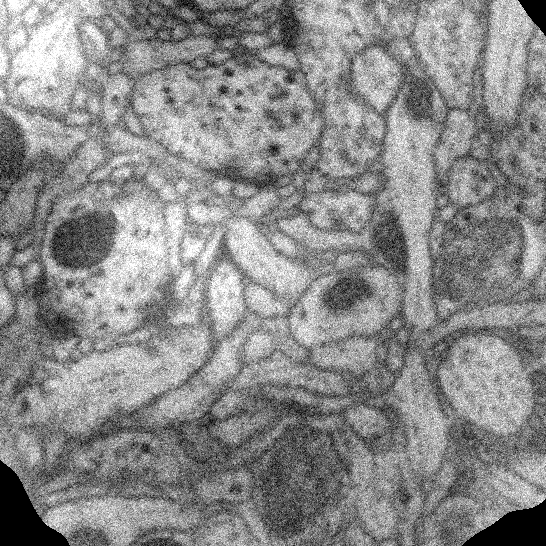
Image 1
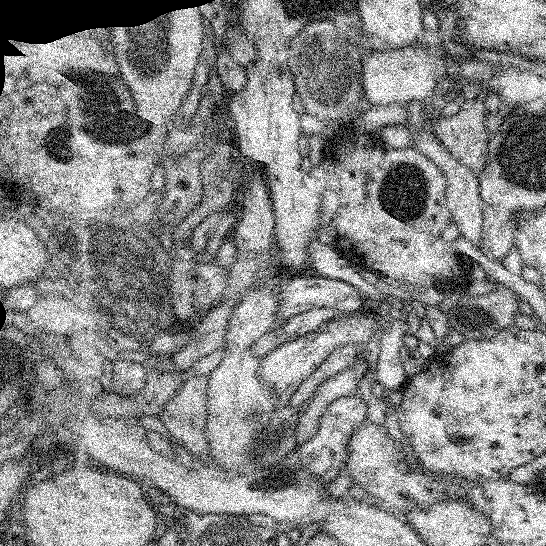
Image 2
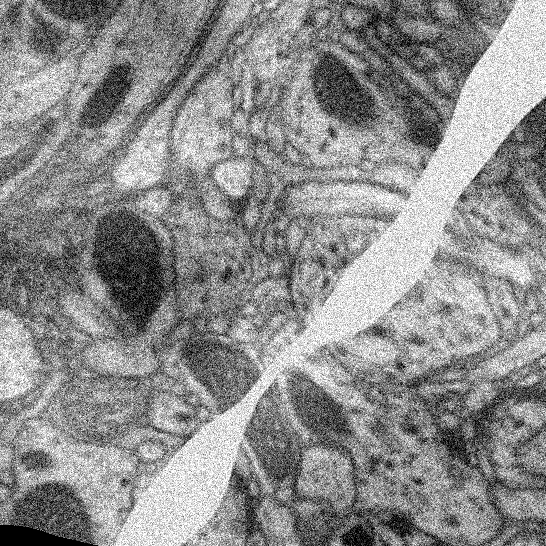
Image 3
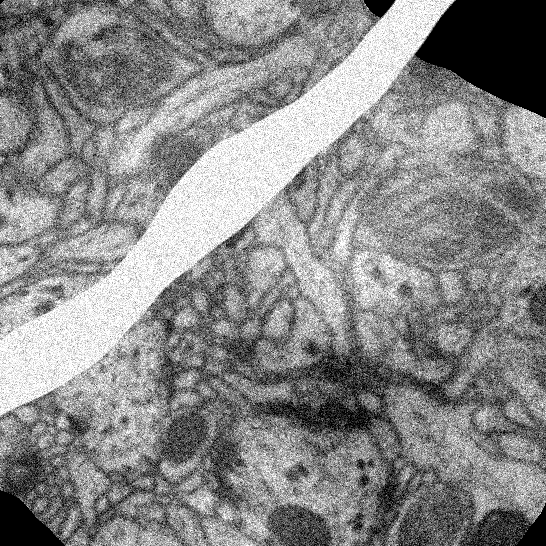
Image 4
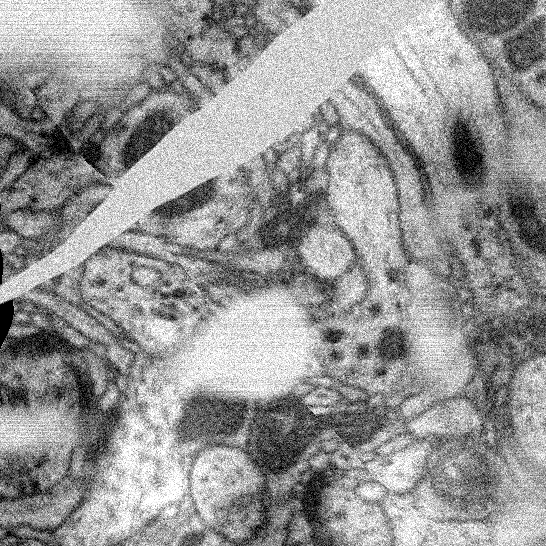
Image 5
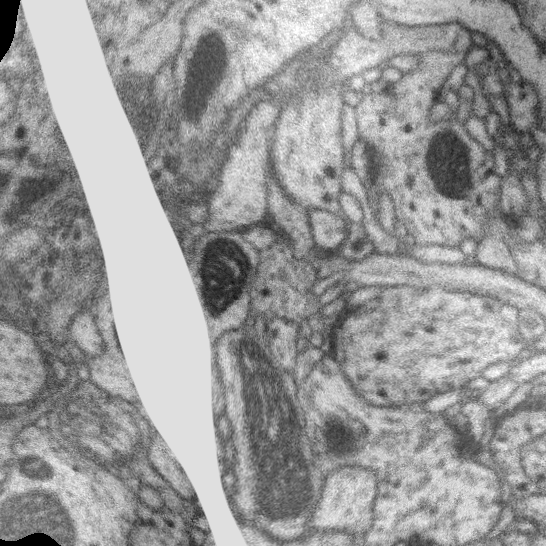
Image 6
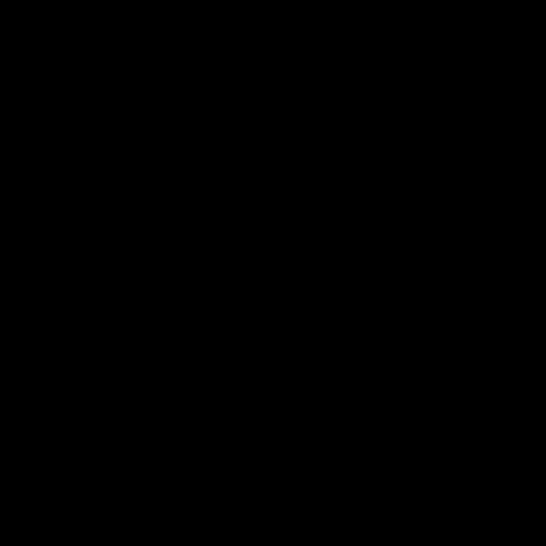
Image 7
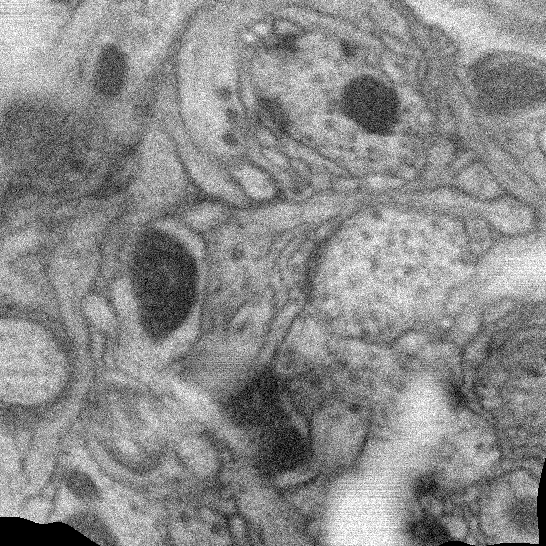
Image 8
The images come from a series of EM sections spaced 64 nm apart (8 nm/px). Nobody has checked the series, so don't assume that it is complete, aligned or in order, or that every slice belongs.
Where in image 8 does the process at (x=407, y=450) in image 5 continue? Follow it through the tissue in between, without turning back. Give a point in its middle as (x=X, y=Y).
(x=200, y=458)

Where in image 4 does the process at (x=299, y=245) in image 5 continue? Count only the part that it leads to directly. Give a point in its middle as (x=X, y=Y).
(x=309, y=338)

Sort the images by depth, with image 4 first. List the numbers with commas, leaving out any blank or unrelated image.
4, 2, 1, 8, 6, 3, 5

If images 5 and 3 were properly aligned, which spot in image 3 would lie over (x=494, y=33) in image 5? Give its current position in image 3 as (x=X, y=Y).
(x=78, y=21)

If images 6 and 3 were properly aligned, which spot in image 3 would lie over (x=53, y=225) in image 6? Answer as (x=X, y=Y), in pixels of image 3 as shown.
(x=17, y=199)

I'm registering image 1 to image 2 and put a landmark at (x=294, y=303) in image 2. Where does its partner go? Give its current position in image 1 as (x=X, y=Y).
(x=239, y=320)

